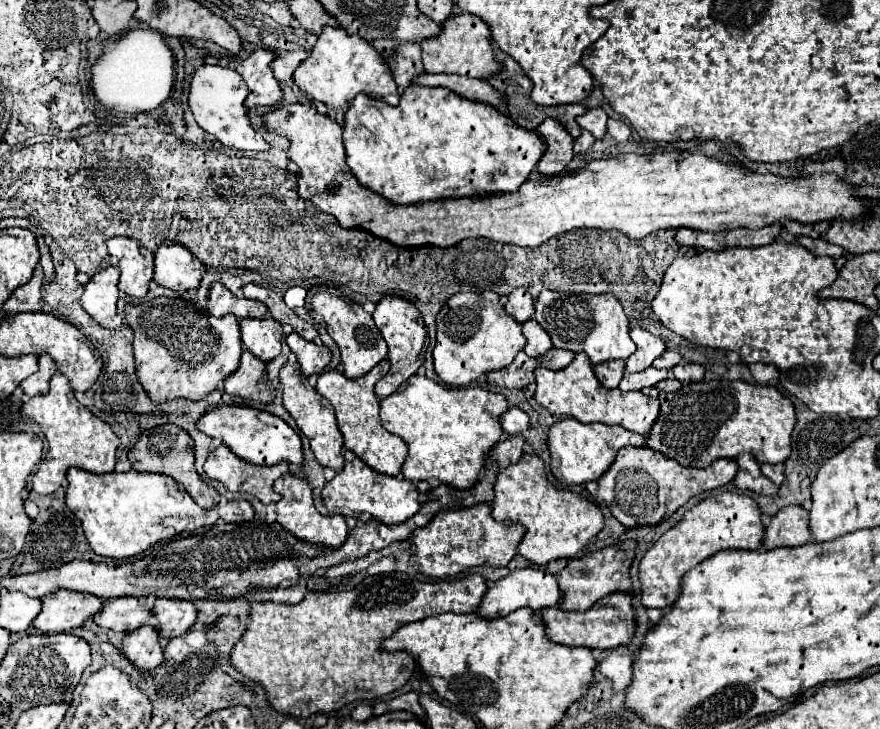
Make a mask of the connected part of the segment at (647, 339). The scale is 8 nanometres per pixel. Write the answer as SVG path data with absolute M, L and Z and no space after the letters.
M632 328L630 338L638 346L638 350L626 360L628 372L642 372L642 370L650 368L650 364L666 350L666 344L658 336L650 334L642 328Z

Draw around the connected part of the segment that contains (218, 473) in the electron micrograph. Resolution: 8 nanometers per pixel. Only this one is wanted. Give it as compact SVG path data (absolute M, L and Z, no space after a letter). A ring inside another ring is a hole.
M222 444L210 452L204 472L210 480L218 480L230 492L252 494L262 504L270 504L280 500L280 494L272 490L272 484L276 478L288 474L288 464L280 462L276 466L252 466L250 462L236 458L236 454Z

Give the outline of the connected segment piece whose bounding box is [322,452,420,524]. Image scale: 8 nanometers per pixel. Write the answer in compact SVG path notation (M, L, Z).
M346 452L344 458L346 458L344 470L338 472L322 490L322 498L324 498L328 512L334 512L338 508L348 508L358 514L370 514L382 524L400 524L412 518L420 510L420 502L418 502L420 494L410 480L378 474L372 468L368 468L352 452Z

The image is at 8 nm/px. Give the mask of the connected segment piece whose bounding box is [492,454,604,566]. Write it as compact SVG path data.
M522 454L516 464L502 468L494 492L494 520L512 520L526 526L526 534L518 546L518 552L538 566L544 566L550 560L576 558L578 552L604 528L600 508L592 500L570 490L558 490L558 486L546 478L544 462L536 454Z

